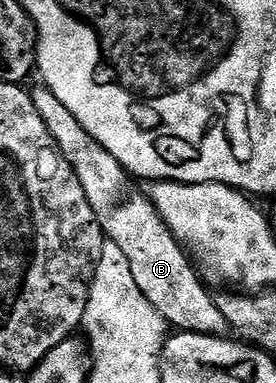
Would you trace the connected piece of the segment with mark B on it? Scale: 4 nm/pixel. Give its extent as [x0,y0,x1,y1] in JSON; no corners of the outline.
[30,89,229,335]

